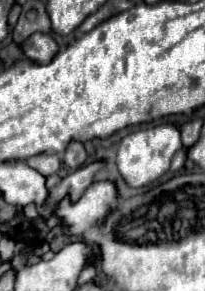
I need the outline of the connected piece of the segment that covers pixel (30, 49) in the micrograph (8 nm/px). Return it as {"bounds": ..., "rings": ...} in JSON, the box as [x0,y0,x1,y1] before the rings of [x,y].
{"bounds":[21,33,59,63],"rings":[[[33,33],[23,45],[21,45],[25,57],[37,61],[37,63],[49,63],[59,51],[59,45],[55,39],[47,33]]]}

